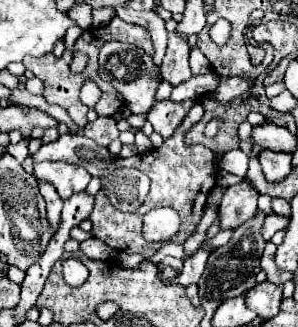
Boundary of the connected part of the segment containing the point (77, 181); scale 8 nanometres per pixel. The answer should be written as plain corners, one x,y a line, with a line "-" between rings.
61,161
33,163
33,177
37,177
39,183
51,183
61,199
69,199
71,195
85,191
87,183
91,181
85,169

